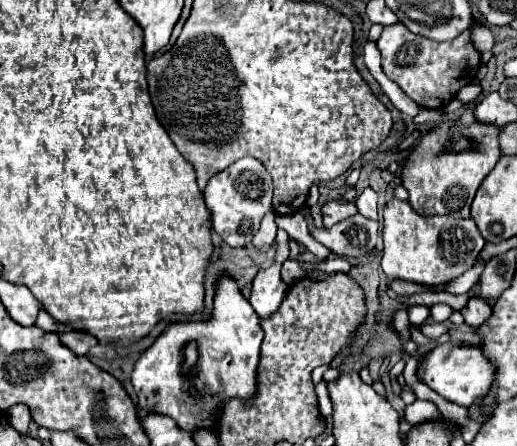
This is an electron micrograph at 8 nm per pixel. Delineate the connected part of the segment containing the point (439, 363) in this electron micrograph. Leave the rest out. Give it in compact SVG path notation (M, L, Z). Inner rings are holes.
M444 343L428 353L418 365L418 379L432 387L436 393L462 407L474 405L474 401L488 397L494 383L494 365L488 361L484 351L476 345L466 343Z

